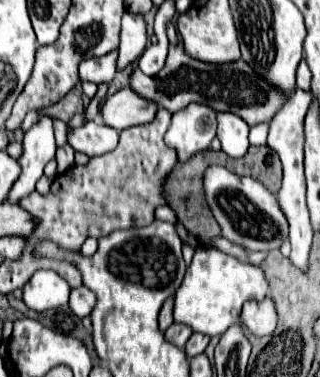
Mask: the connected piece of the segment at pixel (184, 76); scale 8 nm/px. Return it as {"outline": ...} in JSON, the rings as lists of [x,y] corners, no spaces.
{"outline":[[[181,41],[169,49],[167,63],[155,77],[147,77],[139,69],[135,69],[131,75],[131,89],[143,95],[145,99],[157,103],[159,107],[167,109],[169,113],[177,113],[185,109],[189,103],[203,103],[217,113],[231,111],[239,115],[243,121],[247,121],[249,125],[269,123],[275,117],[275,113],[287,103],[287,99],[283,99],[283,95],[279,95],[279,91],[275,91],[275,87],[271,87],[267,79],[255,75],[255,71],[247,67],[243,59],[223,65],[203,63],[189,57],[183,51]]]}

